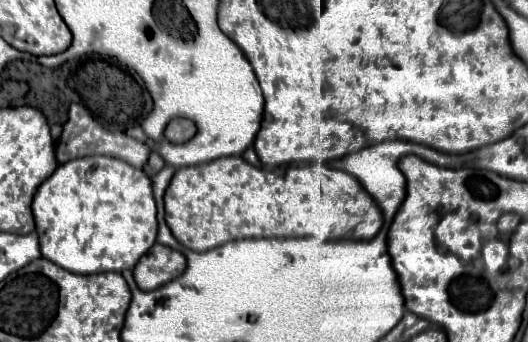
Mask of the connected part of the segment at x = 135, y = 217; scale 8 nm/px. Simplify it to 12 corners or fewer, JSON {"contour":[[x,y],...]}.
{"contour":[[114,157],[60,165],[32,201],[40,253],[132,269],[156,243],[152,181]]}

